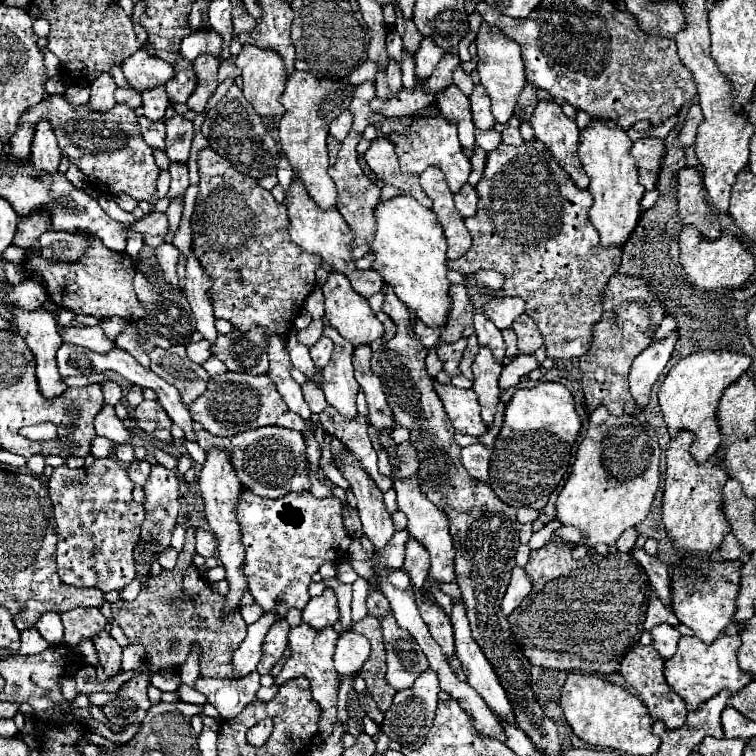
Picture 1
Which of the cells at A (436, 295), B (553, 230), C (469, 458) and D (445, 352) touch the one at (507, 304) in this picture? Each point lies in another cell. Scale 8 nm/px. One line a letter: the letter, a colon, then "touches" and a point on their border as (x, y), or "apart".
A: apart
B: touches (518, 297)
C: apart
D: apart

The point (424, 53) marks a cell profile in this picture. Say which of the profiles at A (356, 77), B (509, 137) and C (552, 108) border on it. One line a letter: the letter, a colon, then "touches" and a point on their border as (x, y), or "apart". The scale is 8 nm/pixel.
A: apart
B: apart
C: apart

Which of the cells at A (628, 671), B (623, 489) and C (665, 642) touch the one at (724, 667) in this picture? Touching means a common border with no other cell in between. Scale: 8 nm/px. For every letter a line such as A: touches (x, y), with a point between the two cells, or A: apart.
A: touches (665, 680)
B: apart
C: touches (675, 649)

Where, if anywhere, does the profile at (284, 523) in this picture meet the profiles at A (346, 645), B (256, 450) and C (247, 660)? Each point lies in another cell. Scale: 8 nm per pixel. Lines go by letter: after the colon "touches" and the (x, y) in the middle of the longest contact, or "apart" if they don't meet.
A: apart
B: touches (273, 498)
C: touches (275, 611)

